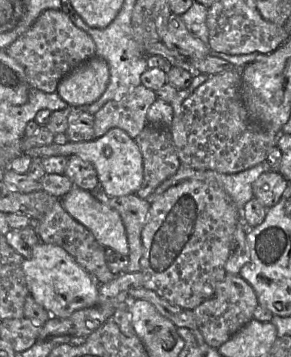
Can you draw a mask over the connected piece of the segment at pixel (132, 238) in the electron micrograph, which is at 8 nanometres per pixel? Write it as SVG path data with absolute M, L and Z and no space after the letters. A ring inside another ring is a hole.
M100 187L90 193L92 193L98 201L115 209L123 221L129 245L129 264L123 273L141 271L141 233L147 221L150 202L146 199L139 198L136 194L112 197L107 195Z

